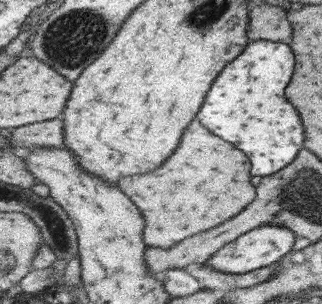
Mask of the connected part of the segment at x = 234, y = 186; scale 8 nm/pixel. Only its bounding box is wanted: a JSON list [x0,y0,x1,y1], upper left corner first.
[121,120,257,248]

